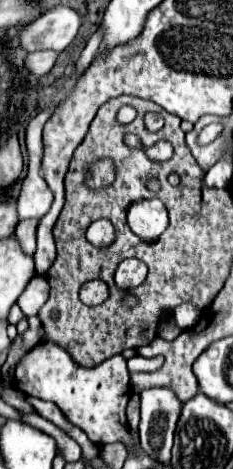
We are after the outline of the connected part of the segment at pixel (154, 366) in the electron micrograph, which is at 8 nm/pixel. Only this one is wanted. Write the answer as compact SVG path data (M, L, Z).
M135 355L135 357L131 357L127 361L127 367L129 367L131 373L135 373L135 371L157 371L161 365L163 365L163 357L161 355L153 357L153 359L145 359L141 355Z

